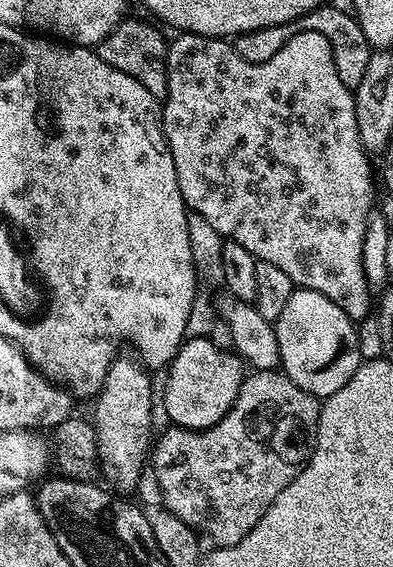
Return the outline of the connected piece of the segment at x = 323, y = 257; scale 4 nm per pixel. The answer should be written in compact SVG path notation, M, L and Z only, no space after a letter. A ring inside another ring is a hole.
M301 31L297 35L293 35L293 39L289 39L289 43L285 43L285 47L281 47L281 51L277 51L277 55L273 55L273 59L265 59L265 63L249 63L247 60L241 59L241 55L237 55L235 46L230 40L221 37L206 37L205 35L197 35L196 33L179 33L176 38L176 41L172 40L167 47L167 60L165 62L167 70L167 96L162 102L161 112L163 114L163 134L167 140L169 151L173 155L173 167L177 171L177 187L181 187L183 202L187 204L188 210L203 215L206 222L215 231L219 232L222 238L241 243L241 247L245 247L245 251L252 253L256 261L273 263L273 267L279 268L280 271L285 271L285 275L289 275L289 279L296 287L308 289L309 291L321 291L321 295L325 295L325 299L333 299L333 303L337 303L337 307L341 307L341 311L345 311L345 315L349 315L351 321L360 323L370 318L373 313L373 297L371 301L371 289L367 286L367 269L363 266L363 244L367 241L367 220L371 217L371 204L375 201L375 173L371 170L372 158L361 143L361 135L357 131L355 94L352 89L345 87L341 75L337 75L335 48L331 46L329 39L325 39L325 35L317 35L317 31Z

